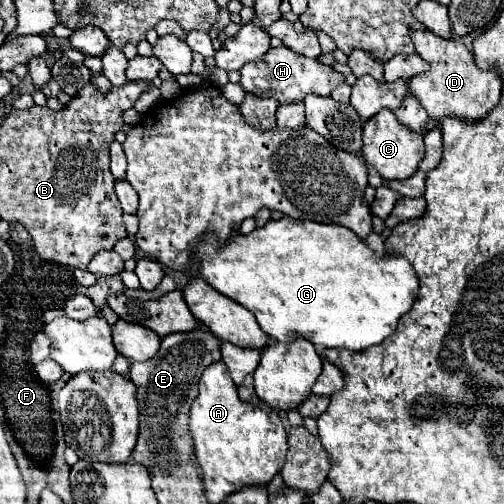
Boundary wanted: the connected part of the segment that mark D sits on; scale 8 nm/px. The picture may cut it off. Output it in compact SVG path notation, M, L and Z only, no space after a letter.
M429 29L415 31L411 35L417 55L429 63L429 71L423 75L417 75L409 79L411 93L421 101L427 115L431 117L431 123L427 125L427 131L433 127L439 127L445 117L459 117L463 121L479 121L483 119L501 99L501 81L497 71L483 71L475 65L473 53L457 39L443 39L439 35L433 35Z

